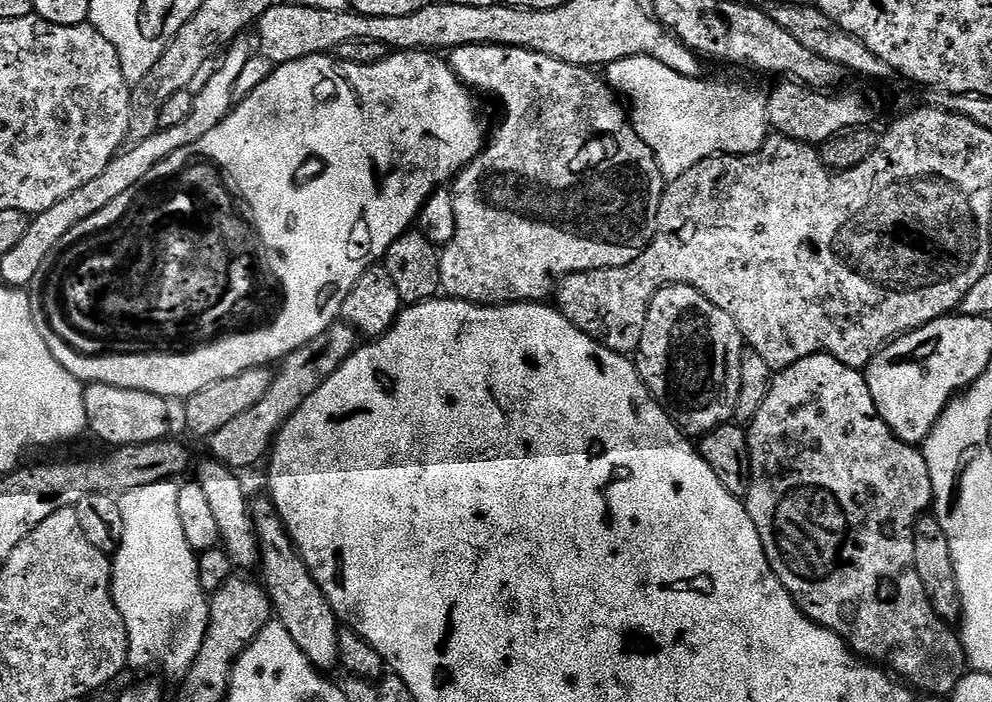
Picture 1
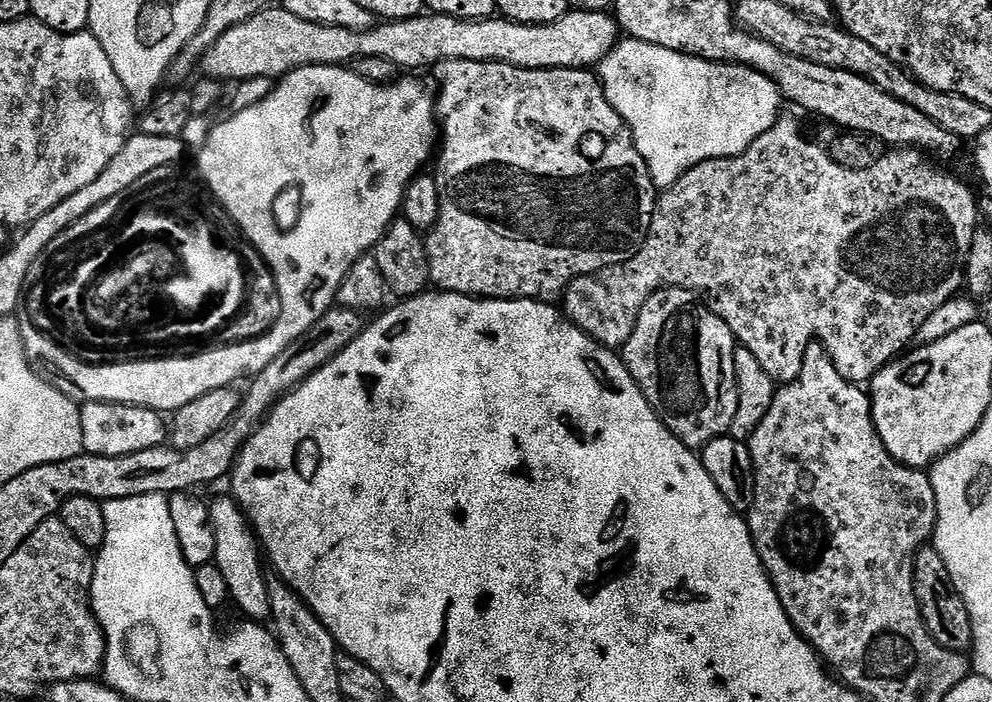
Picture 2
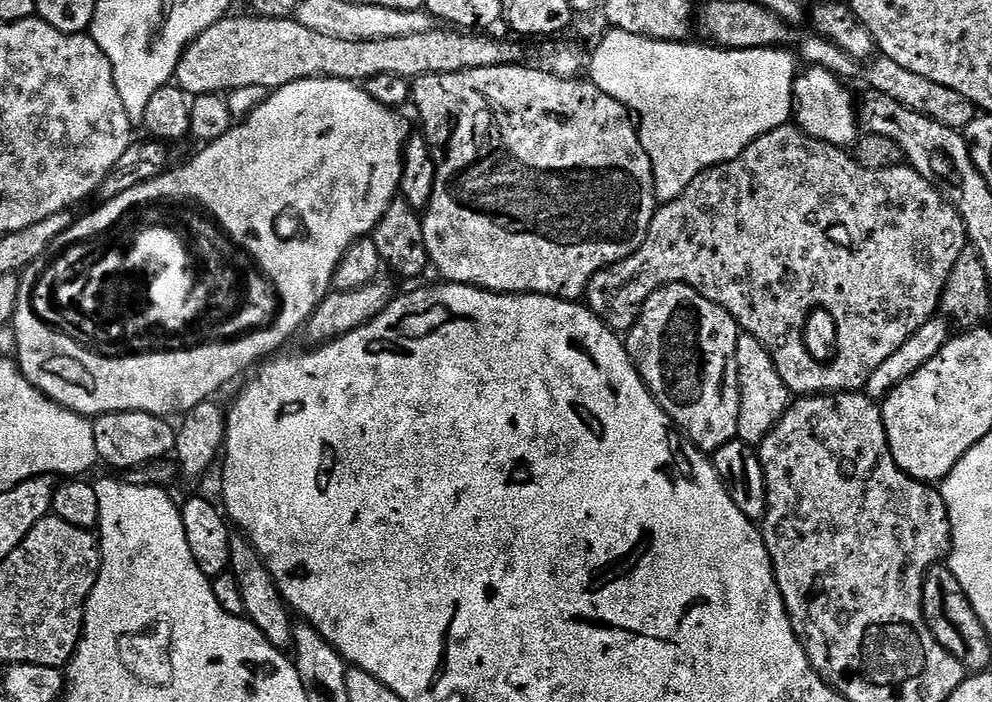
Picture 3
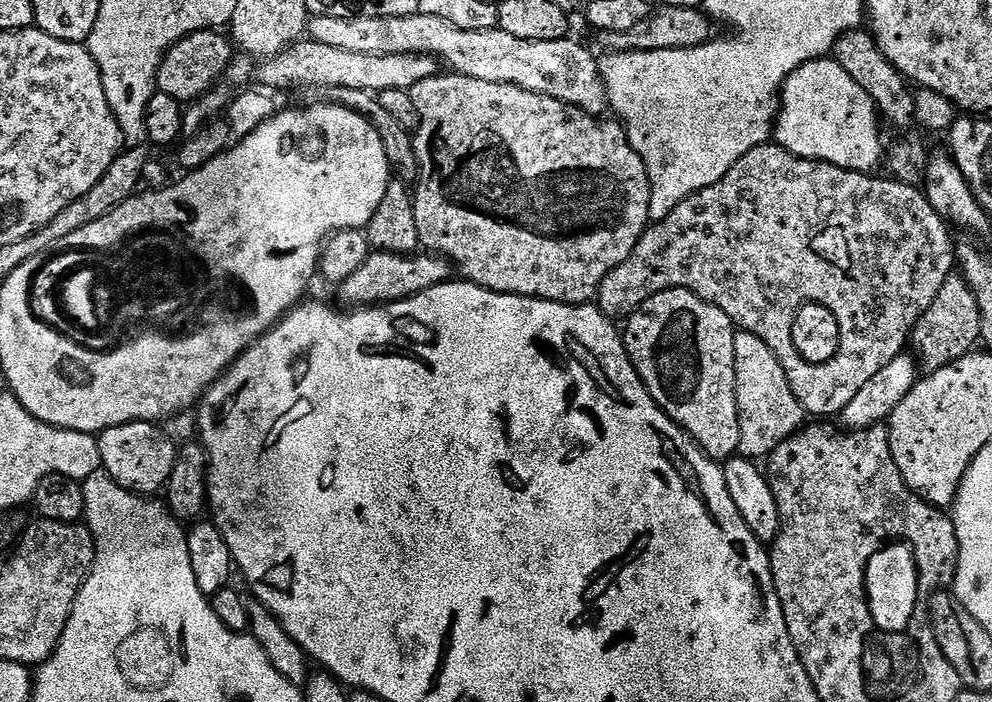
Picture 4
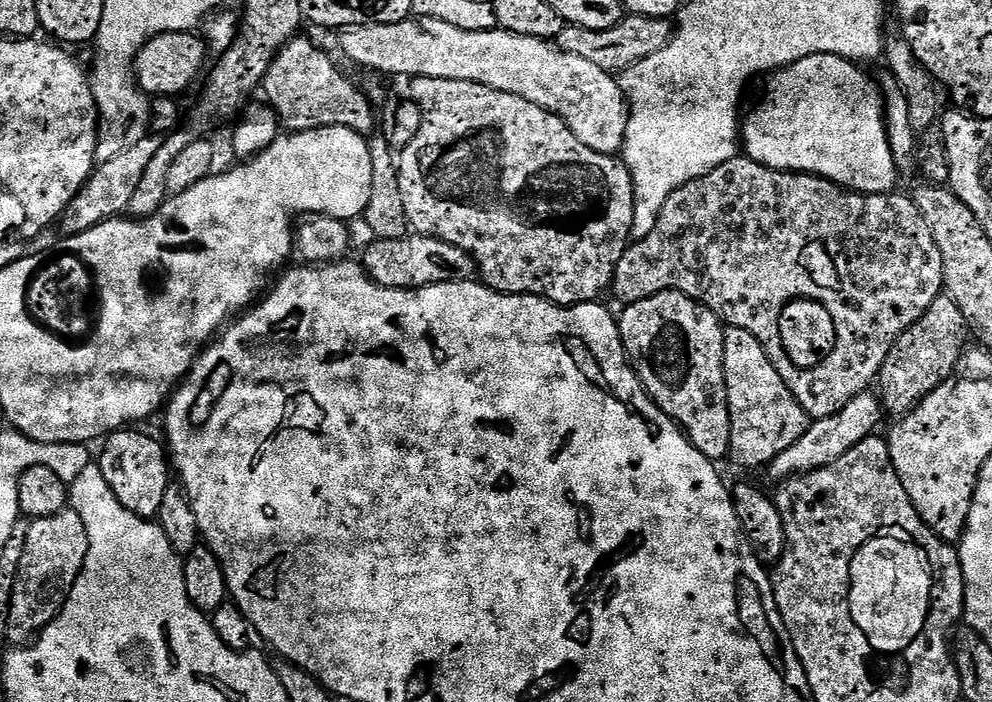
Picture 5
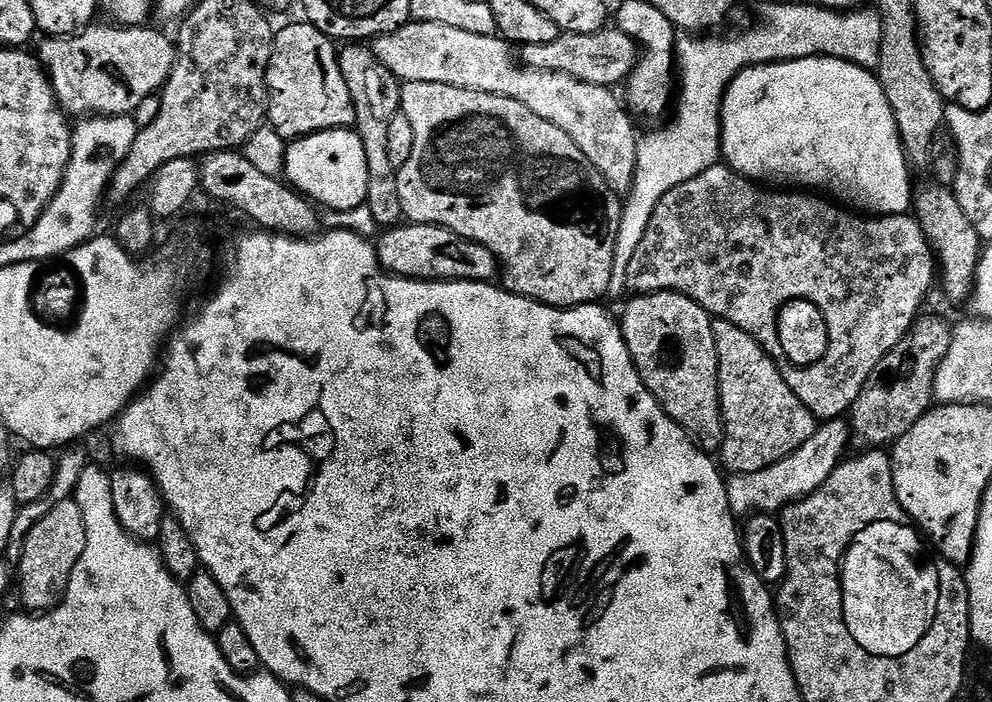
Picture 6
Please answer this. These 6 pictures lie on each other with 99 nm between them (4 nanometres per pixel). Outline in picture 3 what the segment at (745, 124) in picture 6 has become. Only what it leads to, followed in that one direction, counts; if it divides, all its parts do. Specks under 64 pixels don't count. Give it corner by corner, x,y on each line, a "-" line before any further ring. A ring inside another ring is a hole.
809,67
796,77
794,85
794,120
798,128
810,140
832,144
835,148
847,149
858,139
858,112
854,100
848,97
841,77
824,68

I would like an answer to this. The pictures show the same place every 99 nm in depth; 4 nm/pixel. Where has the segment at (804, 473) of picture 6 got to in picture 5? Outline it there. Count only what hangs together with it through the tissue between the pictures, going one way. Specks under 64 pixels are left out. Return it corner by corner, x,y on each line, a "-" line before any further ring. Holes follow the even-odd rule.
875,391
860,392
850,398
850,402
846,402
846,406
838,410
838,414
821,420
813,419
806,434
802,434
802,438
798,438
798,442
794,442
790,450
782,450
782,454
778,454
778,458
774,458
771,464
767,465
766,473
768,472
769,478
776,480
775,482
783,482
793,474
826,466
842,458
842,454
858,446
858,442
862,442
867,436
873,435
879,429
876,427
879,426
880,419
885,419
885,416
884,405

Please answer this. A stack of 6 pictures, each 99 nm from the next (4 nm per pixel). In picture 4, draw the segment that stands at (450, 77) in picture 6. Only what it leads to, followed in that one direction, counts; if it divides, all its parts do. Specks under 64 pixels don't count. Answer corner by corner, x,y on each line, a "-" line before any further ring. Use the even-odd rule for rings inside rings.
312,16
307,23
307,35
322,42
357,54
422,54
435,56
441,65
448,64
453,73
478,78
482,82
513,84
534,94
546,94
567,104
575,104
583,112
600,114
608,104
604,80
600,76
597,57
591,56
571,38
562,40
523,40
506,34
501,28
490,30
458,30
450,22
433,16
403,16
402,18
334,18

